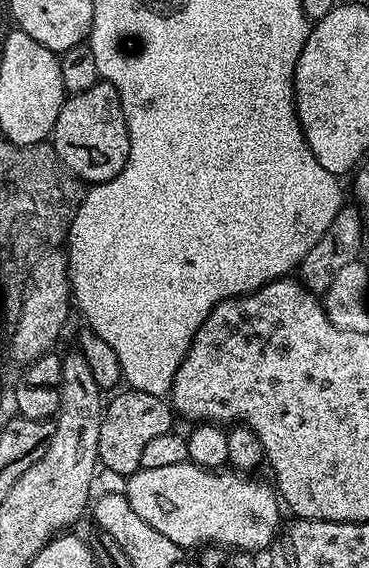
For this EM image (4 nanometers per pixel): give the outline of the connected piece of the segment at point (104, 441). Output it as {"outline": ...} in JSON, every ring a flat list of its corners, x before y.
{"outline":[[128,388,126,392,116,392,116,397,106,402,101,419,101,436,97,438,99,465,111,473,116,473,120,479,131,477,140,469,143,448,150,440,156,435,172,432,173,429,173,410,163,397,142,393,132,388]]}

